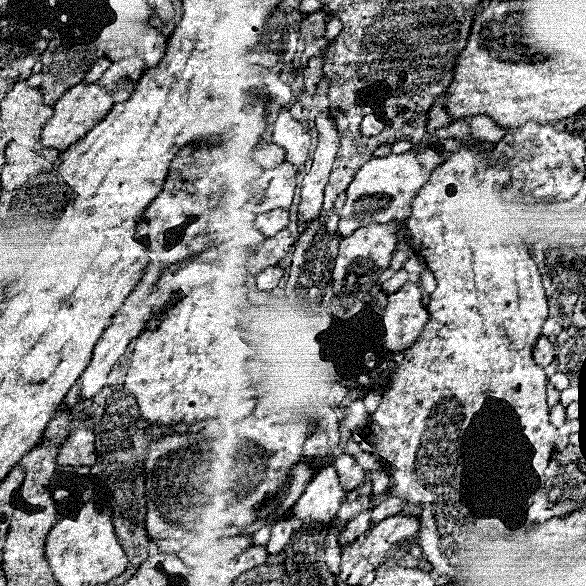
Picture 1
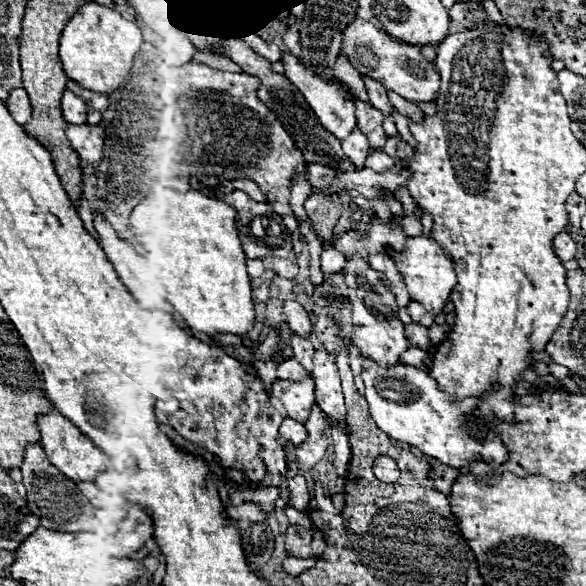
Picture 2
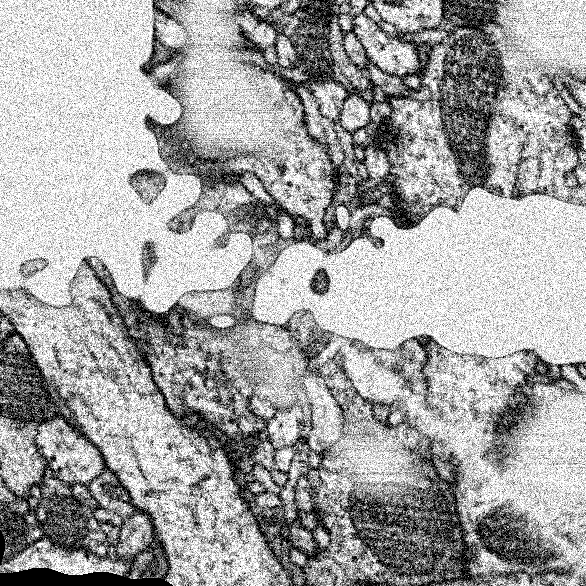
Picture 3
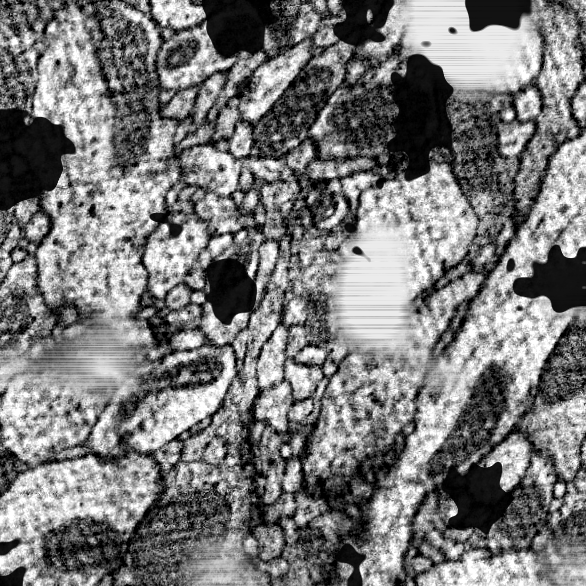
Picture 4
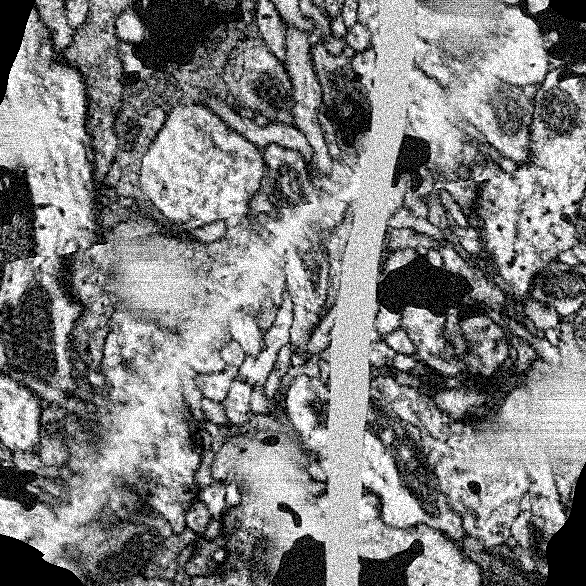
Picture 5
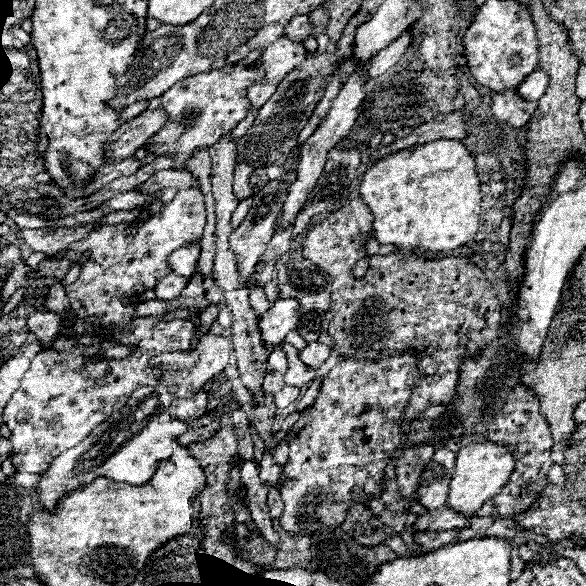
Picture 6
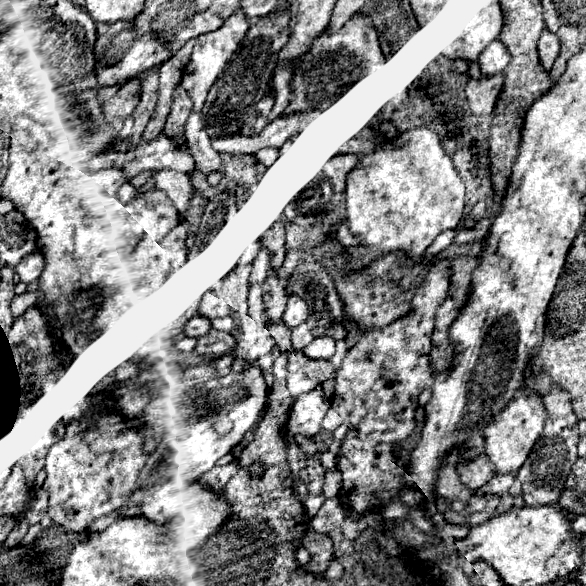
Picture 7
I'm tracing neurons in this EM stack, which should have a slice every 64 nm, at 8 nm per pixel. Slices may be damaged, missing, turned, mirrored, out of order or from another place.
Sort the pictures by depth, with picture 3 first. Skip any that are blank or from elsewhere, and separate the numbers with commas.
3, 1, 2, 4, 7, 5, 6

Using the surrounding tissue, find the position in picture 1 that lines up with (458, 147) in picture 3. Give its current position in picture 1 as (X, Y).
(434, 436)

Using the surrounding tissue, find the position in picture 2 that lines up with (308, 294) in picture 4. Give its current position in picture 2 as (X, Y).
(290, 313)

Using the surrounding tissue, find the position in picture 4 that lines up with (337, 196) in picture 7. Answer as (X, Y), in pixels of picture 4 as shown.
(351, 209)

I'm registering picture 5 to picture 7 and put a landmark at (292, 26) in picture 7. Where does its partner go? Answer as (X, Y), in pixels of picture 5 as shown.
(314, 48)

